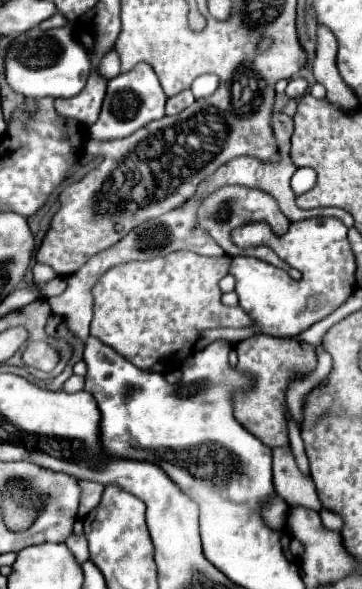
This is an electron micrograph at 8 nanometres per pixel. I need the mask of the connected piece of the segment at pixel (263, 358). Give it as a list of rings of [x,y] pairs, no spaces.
[[[254,335],[252,339],[240,341],[236,345],[238,351],[238,369],[250,371],[256,377],[256,387],[252,391],[240,393],[234,397],[234,417],[246,427],[254,437],[258,437],[268,447],[286,445],[288,431],[284,419],[284,403],[286,403],[286,385],[292,377],[312,371],[314,353],[302,351],[300,343],[290,339],[276,339],[270,335]]]

